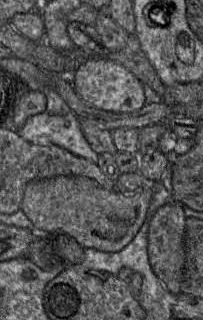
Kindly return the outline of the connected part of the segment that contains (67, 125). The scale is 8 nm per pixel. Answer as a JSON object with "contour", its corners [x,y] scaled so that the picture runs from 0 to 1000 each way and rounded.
{"contour":[[[212,278],[232,300],[232,334],[212,353],[177,356],[138,369],[118,394],[89,406],[89,419],[128,441],[197,453],[281,453],[409,491],[453,509],[478,513],[488,481],[478,481],[424,438],[394,388],[394,369],[340,338],[310,306],[261,278]]]}

